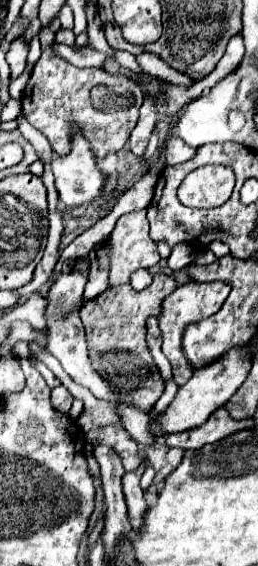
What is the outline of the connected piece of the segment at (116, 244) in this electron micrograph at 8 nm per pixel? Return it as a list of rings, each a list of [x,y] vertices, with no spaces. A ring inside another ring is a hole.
[[[146,209],[122,215],[118,219],[114,231],[108,237],[108,245],[110,245],[110,265],[112,265],[109,271],[109,287],[129,284],[130,275],[136,269],[150,269],[152,265],[156,265],[160,261],[156,243],[152,243],[152,239],[150,239],[150,227],[148,227],[148,219],[146,219]]]

